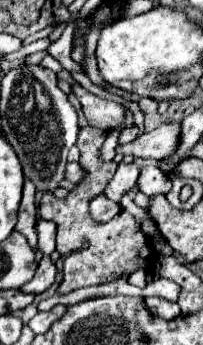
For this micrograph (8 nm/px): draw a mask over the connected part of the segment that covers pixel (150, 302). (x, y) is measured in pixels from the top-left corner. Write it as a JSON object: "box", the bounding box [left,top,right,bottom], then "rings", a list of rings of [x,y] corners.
{"box":[146,296,180,320],"rings":[[[158,296],[146,298],[146,306],[148,306],[148,310],[152,310],[156,316],[166,318],[166,320],[180,316],[180,306],[178,306],[176,302],[168,302],[168,300],[158,298]]]}

